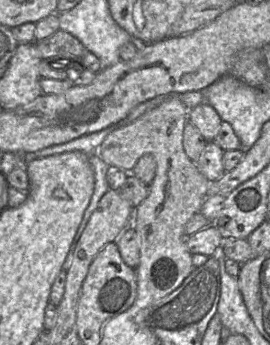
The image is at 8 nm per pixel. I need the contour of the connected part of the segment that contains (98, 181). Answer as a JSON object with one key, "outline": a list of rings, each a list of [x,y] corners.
{"outline":[[[92,154],[89,156],[90,165],[94,171],[94,192],[92,194],[90,203],[86,208],[80,226],[74,236],[73,242],[70,246],[68,255],[66,257],[65,262],[63,263],[62,269],[68,271],[68,269],[72,265],[73,254],[76,248],[76,245],[87,226],[87,223],[97,208],[98,203],[102,196],[110,189],[108,180],[107,180],[107,170],[109,166],[101,159],[98,154]]]}

